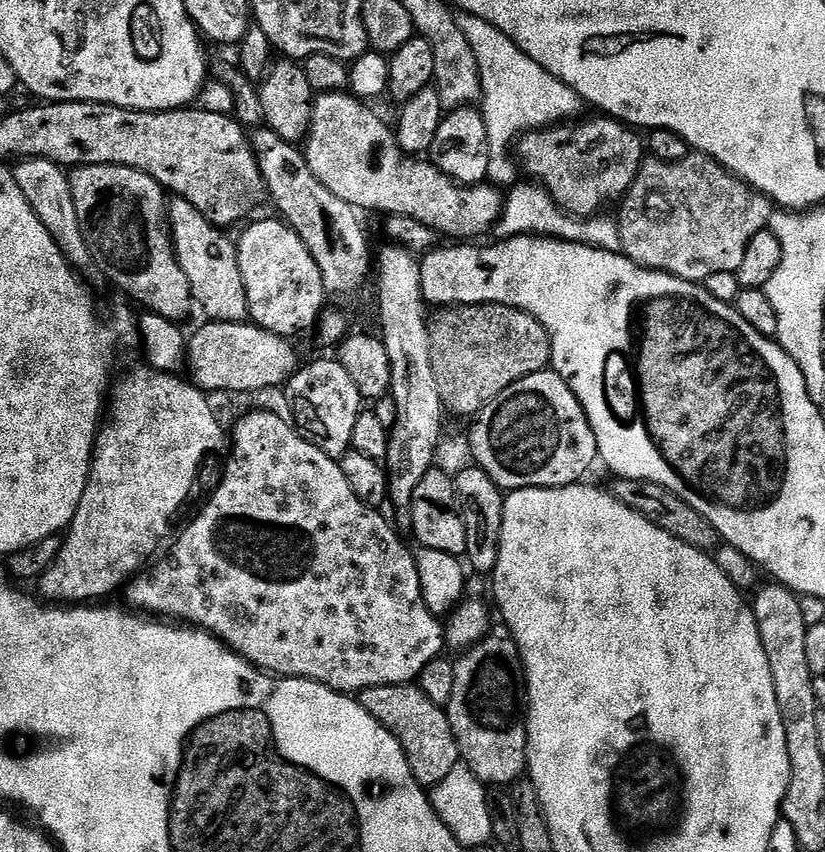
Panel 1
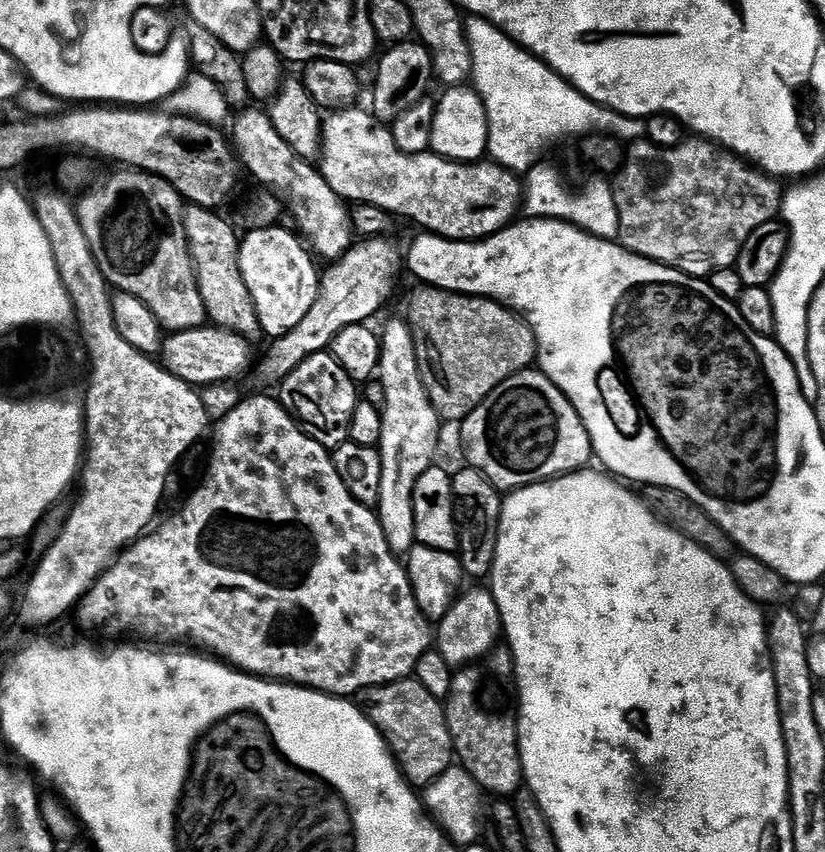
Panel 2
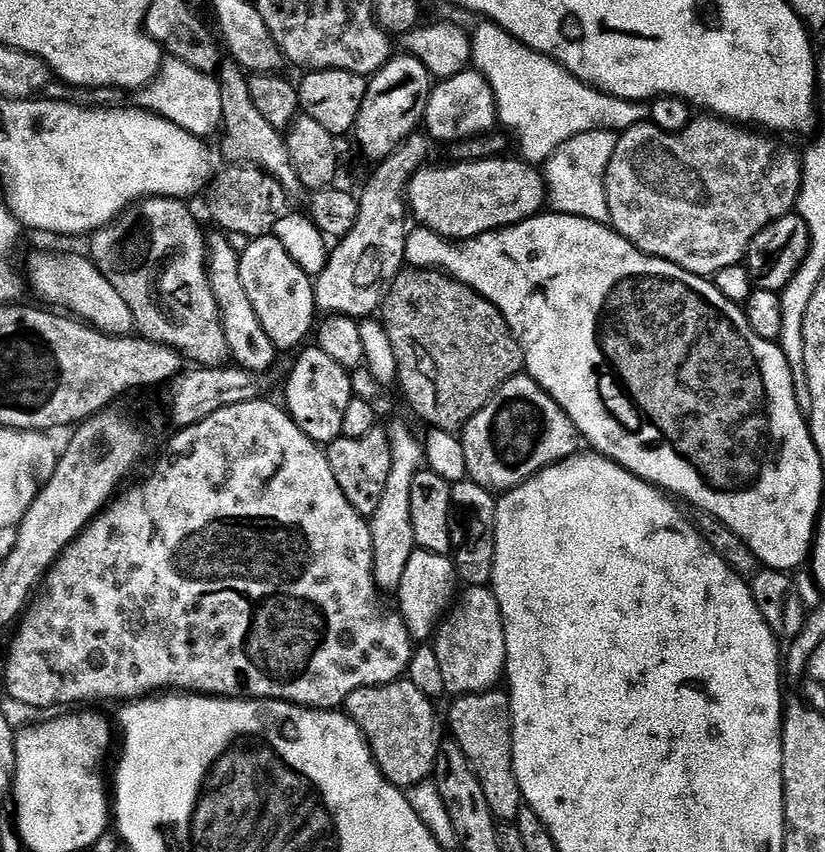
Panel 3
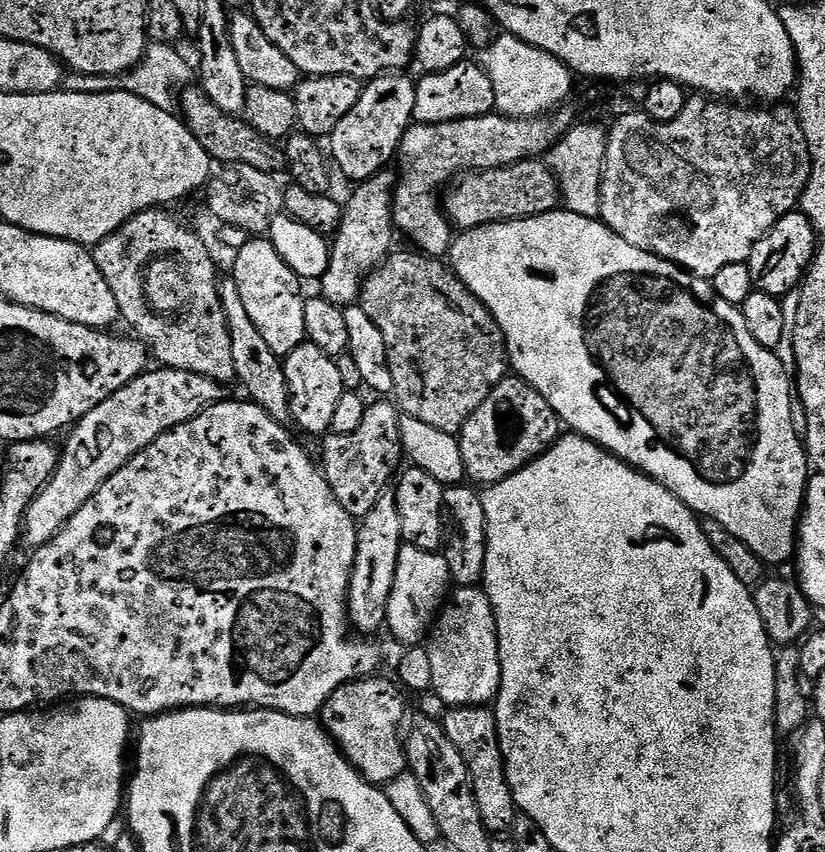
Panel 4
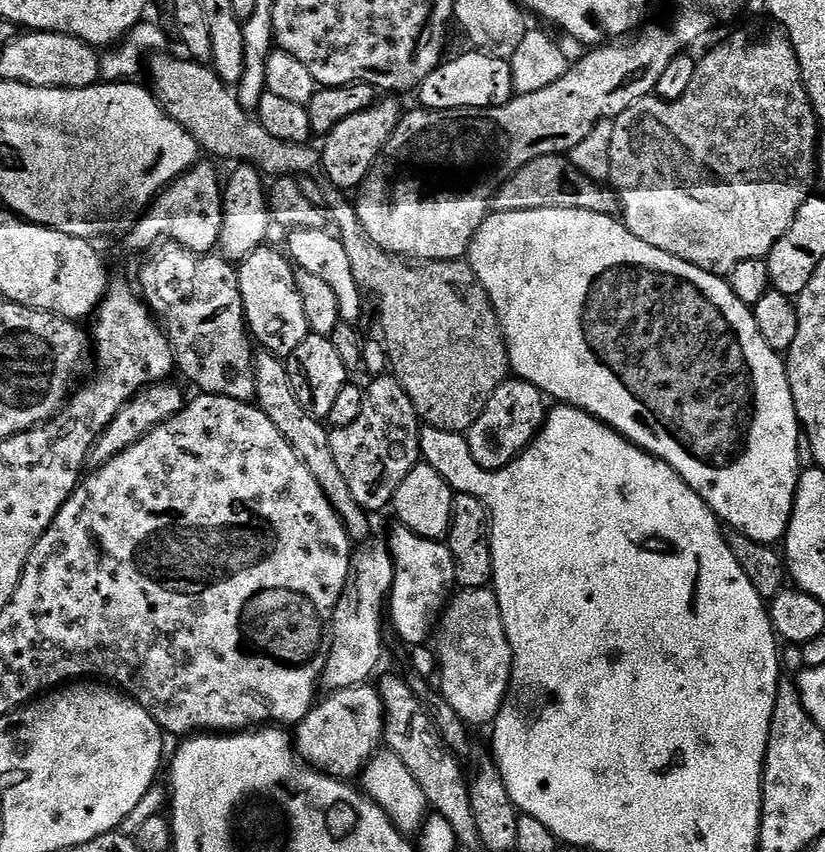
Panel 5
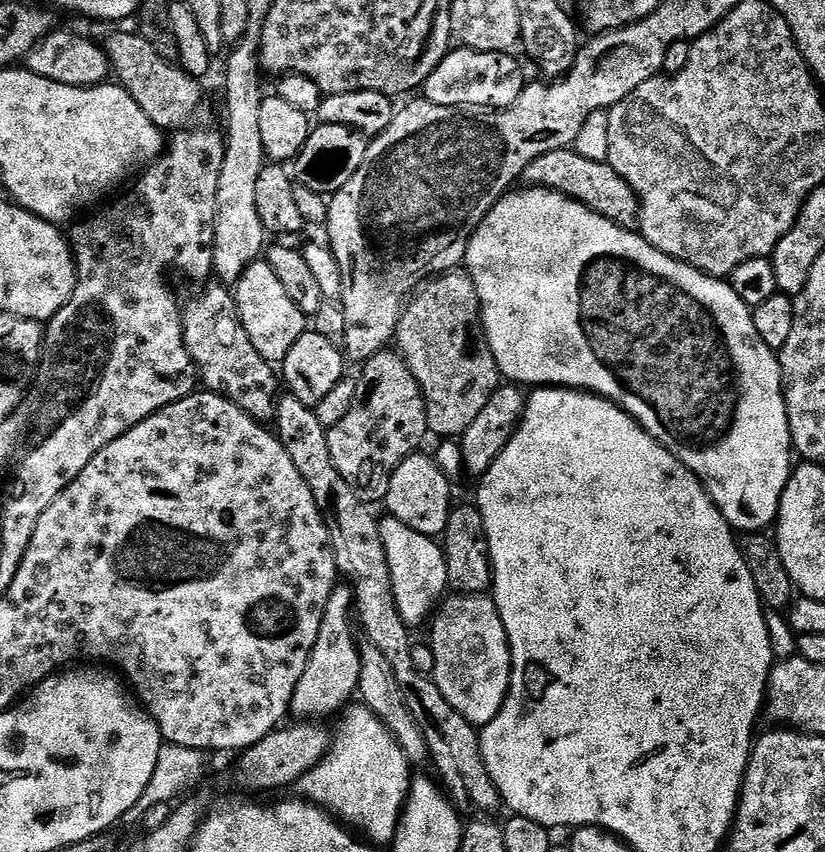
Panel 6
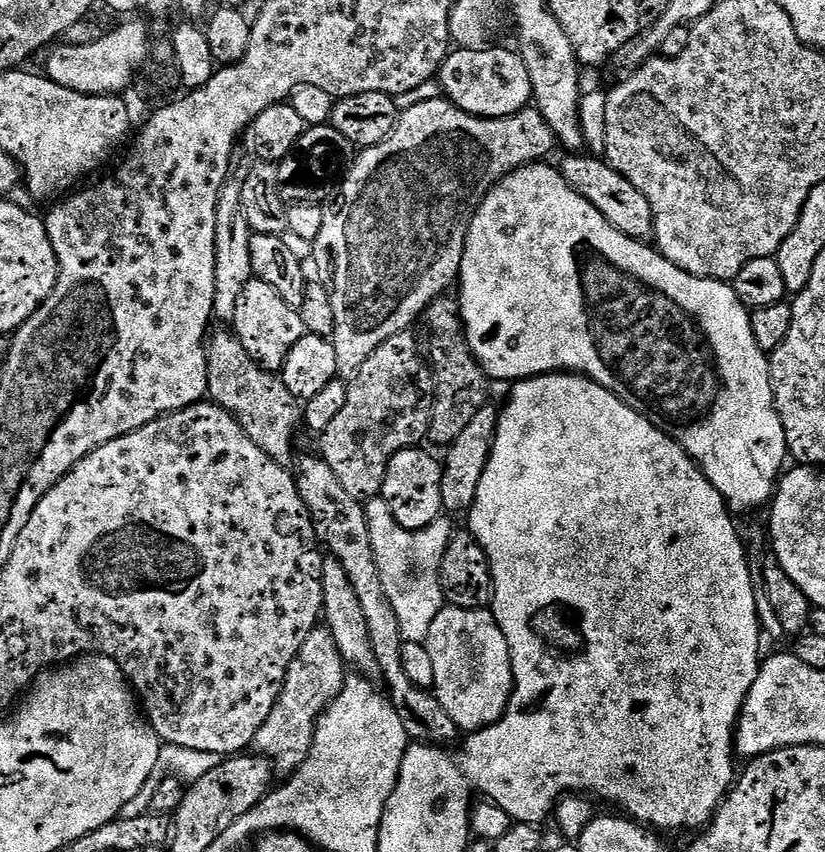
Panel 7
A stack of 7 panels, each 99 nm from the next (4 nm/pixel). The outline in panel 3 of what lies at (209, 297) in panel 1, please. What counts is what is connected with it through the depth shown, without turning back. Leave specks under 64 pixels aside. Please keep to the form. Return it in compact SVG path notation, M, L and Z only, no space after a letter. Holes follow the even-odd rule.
M216 230L214 232L213 236L211 233L206 240L208 277L210 278L210 286L214 290L214 298L218 302L220 320L224 323L228 351L231 359L239 367L265 370L264 368L270 367L275 362L278 350L274 346L274 342L270 342L270 334L266 334L266 330L262 330L262 322L254 310L254 302L250 302L250 297L246 295L246 286L242 286L238 248L231 244L233 241L223 231Z

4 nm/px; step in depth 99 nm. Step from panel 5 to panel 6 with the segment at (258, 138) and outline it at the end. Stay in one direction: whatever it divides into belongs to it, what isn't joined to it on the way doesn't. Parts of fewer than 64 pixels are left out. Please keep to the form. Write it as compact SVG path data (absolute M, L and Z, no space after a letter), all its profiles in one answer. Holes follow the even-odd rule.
M108 32L105 37L106 42L103 41L102 47L111 62L110 68L117 83L134 98L134 102L141 106L146 116L162 130L178 130L189 125L202 104L201 81L197 77L186 74L184 68L177 63L161 58L138 32L134 34Z

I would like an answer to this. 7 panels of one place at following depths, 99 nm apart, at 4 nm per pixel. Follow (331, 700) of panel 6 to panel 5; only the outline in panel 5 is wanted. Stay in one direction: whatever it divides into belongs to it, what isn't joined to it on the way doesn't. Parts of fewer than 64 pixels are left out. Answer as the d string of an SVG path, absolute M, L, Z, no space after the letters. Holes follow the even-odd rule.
M378 536L373 537L353 551L346 586L343 587L343 592L339 596L336 614L330 629L328 661L322 677L323 687L325 689L328 687L329 693L369 683L373 679L371 676L377 675L376 667L379 666L380 659L384 656L384 624L386 628L384 611L388 597L391 595L393 580L395 580L394 560L389 543L385 539L380 540Z

